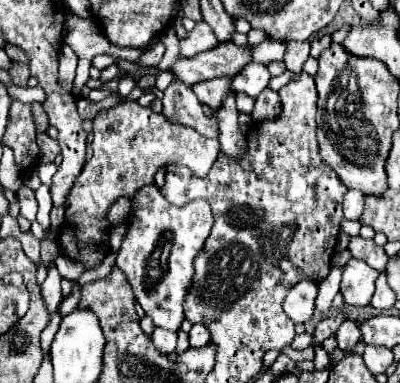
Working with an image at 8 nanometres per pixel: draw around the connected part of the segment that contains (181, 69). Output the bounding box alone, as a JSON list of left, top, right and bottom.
[170,42,252,86]

